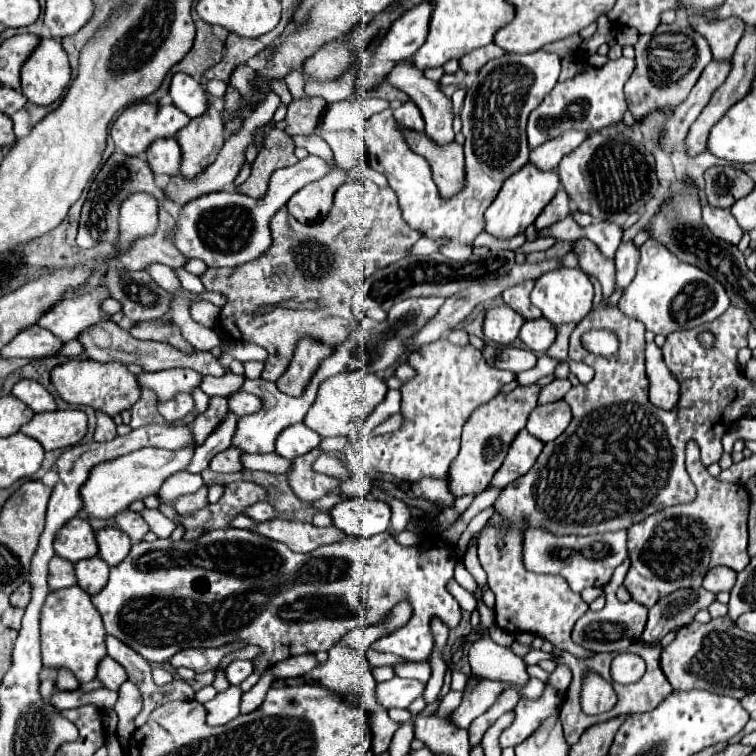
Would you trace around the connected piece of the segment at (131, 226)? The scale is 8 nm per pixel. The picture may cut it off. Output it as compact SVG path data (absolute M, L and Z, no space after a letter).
M131 194L121 204L121 240L119 248L127 248L135 238L153 234L157 228L157 200L151 194Z

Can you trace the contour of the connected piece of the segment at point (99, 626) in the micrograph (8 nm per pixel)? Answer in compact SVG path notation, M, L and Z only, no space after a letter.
M79 586L49 592L41 610L41 652L43 666L69 668L79 682L95 680L97 666L107 656L105 628L91 596Z

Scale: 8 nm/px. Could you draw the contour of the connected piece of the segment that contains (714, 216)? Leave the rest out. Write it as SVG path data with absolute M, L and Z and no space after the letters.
M703 206L703 222L707 224L707 228L721 240L729 242L729 244L739 244L743 230L739 228L737 220L731 216L729 210L717 208L717 206Z

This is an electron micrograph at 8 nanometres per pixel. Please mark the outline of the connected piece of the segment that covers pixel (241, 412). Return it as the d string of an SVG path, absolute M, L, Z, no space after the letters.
M237 392L229 400L229 408L235 412L237 418L247 416L247 414L255 414L261 406L263 406L261 400L255 394L247 394L247 392Z

